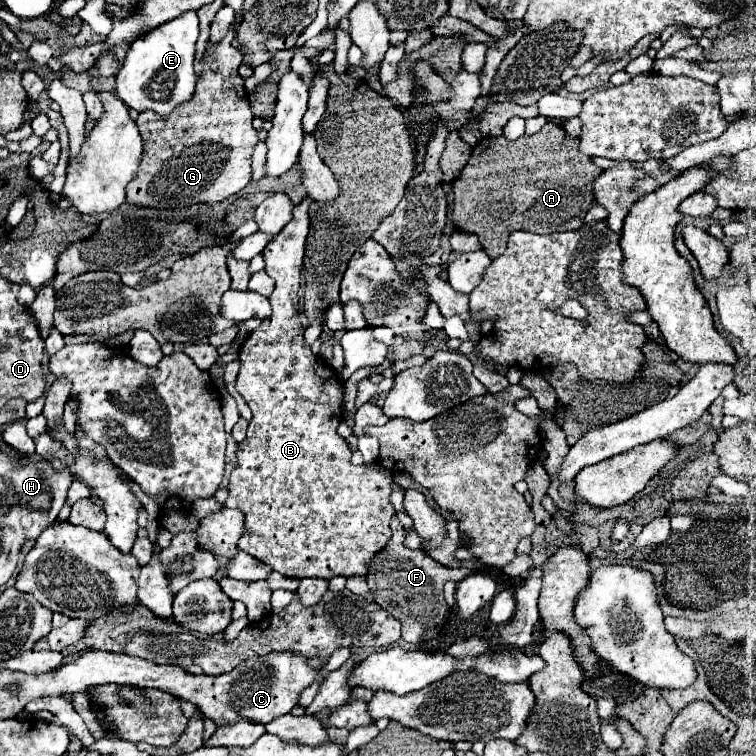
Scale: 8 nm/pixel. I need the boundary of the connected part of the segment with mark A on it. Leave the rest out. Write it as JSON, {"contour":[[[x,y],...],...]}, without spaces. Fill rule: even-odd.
{"contour":[[[546,122],[546,126],[538,134],[524,134],[518,140],[508,140],[504,136],[498,138],[482,138],[474,148],[468,164],[462,174],[454,180],[454,208],[452,222],[468,234],[476,234],[480,238],[482,250],[496,258],[506,250],[508,236],[514,230],[528,230],[532,234],[552,234],[578,230],[584,224],[584,216],[590,210],[594,196],[592,184],[596,176],[600,176],[602,168],[598,168],[590,156],[584,156],[578,150],[578,138],[572,138],[564,132],[562,126]]]}

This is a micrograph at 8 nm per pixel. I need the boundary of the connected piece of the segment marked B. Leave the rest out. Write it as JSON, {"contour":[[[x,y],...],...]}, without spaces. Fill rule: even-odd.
{"contour":[[[306,196],[298,206],[294,206],[294,218],[282,228],[282,232],[264,248],[262,256],[266,260],[266,272],[268,276],[272,276],[276,280],[276,288],[270,296],[270,304],[272,304],[272,316],[268,320],[262,320],[262,324],[248,336],[248,340],[242,344],[240,348],[240,374],[236,380],[236,390],[242,394],[242,398],[248,402],[250,410],[252,410],[252,422],[248,426],[248,438],[238,444],[238,464],[230,476],[230,496],[226,498],[226,508],[238,508],[244,512],[244,536],[238,542],[238,548],[244,550],[246,554],[254,556],[256,560],[272,566],[276,572],[284,574],[284,576],[292,576],[292,578],[334,578],[334,576],[366,576],[368,574],[368,564],[372,560],[372,556],[376,556],[376,552],[380,552],[386,542],[390,540],[390,518],[396,514],[394,506],[390,504],[390,484],[392,484],[392,472],[384,470],[380,464],[372,464],[372,466],[352,466],[350,464],[350,448],[346,444],[346,440],[336,432],[338,424],[342,422],[342,398],[344,398],[344,390],[342,384],[338,380],[338,374],[328,368],[324,362],[320,362],[318,356],[312,354],[310,348],[304,348],[304,328],[300,322],[300,306],[298,306],[298,286],[300,286],[300,272],[302,272],[302,260],[304,260],[304,244],[306,244],[306,236],[310,230],[310,216],[308,216],[308,208],[310,208],[312,200]]]}

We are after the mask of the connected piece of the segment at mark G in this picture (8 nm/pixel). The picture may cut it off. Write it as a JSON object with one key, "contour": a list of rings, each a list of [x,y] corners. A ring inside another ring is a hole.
{"contour":[[[234,26],[230,28],[228,36],[210,46],[202,58],[204,74],[198,78],[194,98],[188,104],[182,104],[172,110],[170,116],[156,116],[154,112],[142,112],[138,118],[138,130],[144,140],[144,154],[140,160],[140,170],[136,172],[134,180],[126,188],[126,200],[136,206],[154,206],[154,208],[184,208],[190,204],[216,204],[222,202],[240,190],[244,190],[252,180],[250,158],[254,146],[260,142],[258,132],[252,128],[252,110],[250,100],[244,90],[244,80],[240,80],[238,66],[242,64],[242,52],[232,48]],[[210,64],[218,64],[218,72],[210,70]]]}

